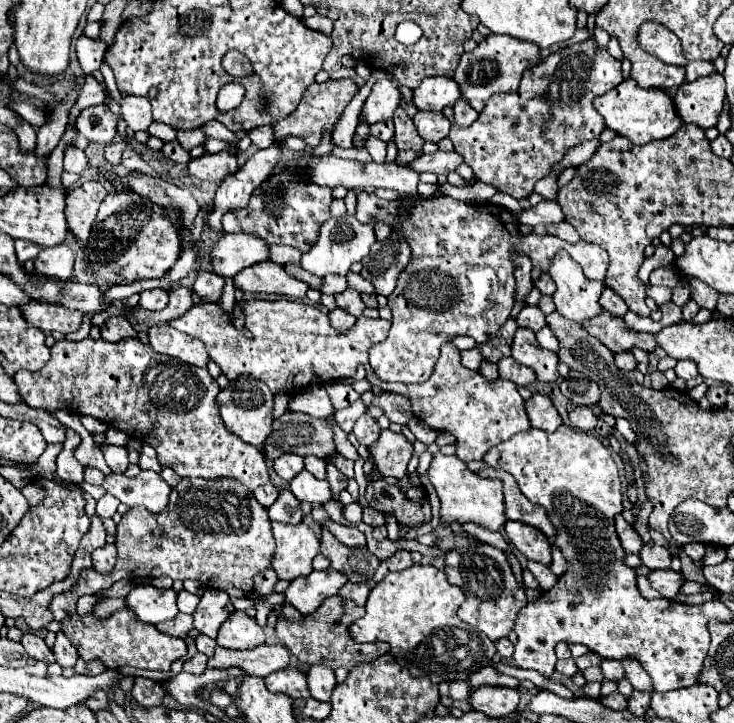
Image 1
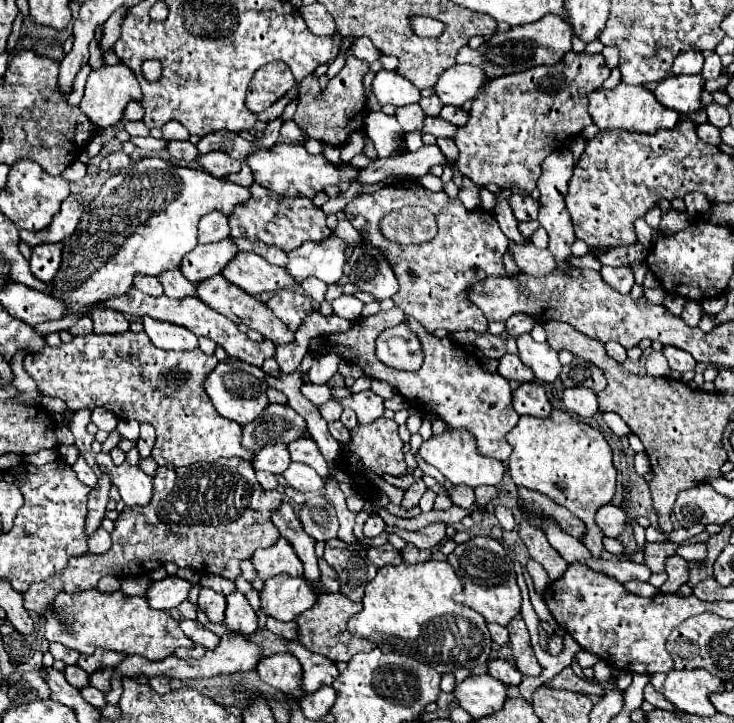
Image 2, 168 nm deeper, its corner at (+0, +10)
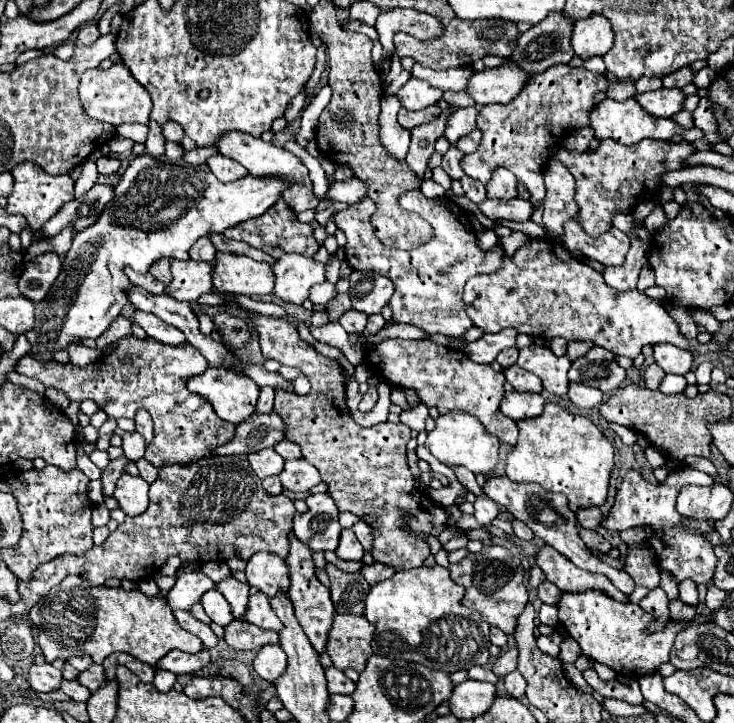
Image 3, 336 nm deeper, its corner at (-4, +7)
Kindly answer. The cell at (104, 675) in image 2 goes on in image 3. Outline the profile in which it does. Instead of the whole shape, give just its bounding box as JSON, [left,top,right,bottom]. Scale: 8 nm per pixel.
[78,663,106,691]

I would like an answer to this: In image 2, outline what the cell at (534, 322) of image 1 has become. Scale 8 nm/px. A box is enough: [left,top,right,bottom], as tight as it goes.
[506,314,538,338]

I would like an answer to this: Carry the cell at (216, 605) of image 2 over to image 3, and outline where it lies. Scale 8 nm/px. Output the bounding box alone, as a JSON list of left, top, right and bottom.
[202,589,234,627]

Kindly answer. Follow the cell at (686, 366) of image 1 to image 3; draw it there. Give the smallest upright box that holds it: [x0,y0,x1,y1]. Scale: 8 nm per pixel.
[654,343,692,375]

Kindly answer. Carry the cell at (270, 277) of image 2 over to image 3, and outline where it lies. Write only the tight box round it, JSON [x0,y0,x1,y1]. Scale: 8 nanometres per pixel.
[212,251,274,297]

